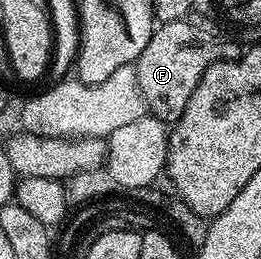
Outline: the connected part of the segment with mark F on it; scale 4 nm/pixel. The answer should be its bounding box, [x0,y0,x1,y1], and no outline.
[136,21,239,125]

